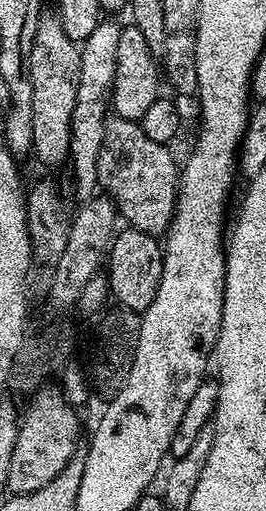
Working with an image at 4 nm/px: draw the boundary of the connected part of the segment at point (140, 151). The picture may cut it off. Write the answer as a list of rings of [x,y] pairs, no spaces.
[[[110,117],[105,124],[103,144],[99,148],[97,161],[97,181],[100,189],[117,205],[117,213],[125,218],[130,227],[139,232],[147,232],[154,236],[161,236],[168,231],[169,219],[173,217],[173,203],[177,196],[179,181],[179,162],[173,159],[173,154],[166,144],[155,144],[155,140],[147,137],[143,132],[140,121],[132,118]]]

